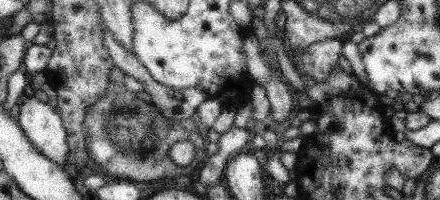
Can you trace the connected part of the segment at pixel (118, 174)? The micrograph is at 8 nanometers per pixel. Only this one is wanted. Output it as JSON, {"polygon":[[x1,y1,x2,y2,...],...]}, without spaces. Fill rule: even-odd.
{"polygon":[[112,68,108,92,86,112,84,129,89,137,86,148,90,150,91,161,99,173,112,180,140,182,187,175,189,171,195,171,195,167,199,167,208,155,205,155,205,143,199,137,191,118,173,121,161,117,149,102,143,102,123,86,124,74,121,69],[182,139,189,141,196,150,195,159,190,161,189,167,175,165,169,157,170,147]]}

